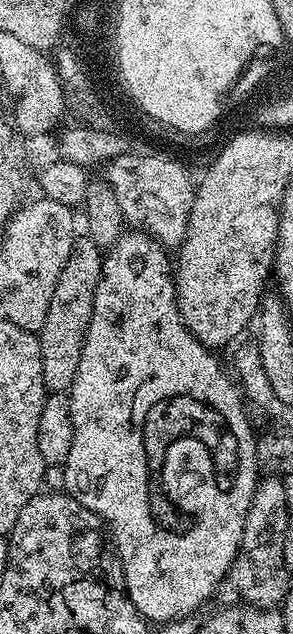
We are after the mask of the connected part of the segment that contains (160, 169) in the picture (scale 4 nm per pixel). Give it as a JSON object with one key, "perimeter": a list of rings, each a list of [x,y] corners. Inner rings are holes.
{"perimeter":[[[129,153],[110,161],[106,179],[115,192],[117,202],[128,225],[142,230],[158,240],[168,250],[178,249],[183,243],[189,214],[195,201],[196,181],[191,181],[187,168],[179,160],[165,154],[139,156]]]}

